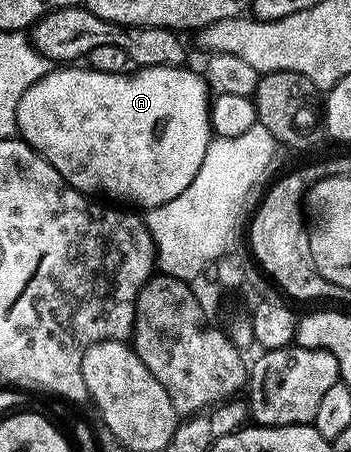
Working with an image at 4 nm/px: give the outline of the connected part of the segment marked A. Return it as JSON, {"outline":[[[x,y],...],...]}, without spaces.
{"outline":[[[83,66],[56,67],[25,90],[17,106],[18,135],[46,158],[65,182],[81,193],[106,198],[123,206],[143,208],[139,210],[173,202],[173,198],[197,178],[197,170],[201,170],[201,162],[205,162],[205,154],[213,139],[213,96],[207,93],[208,81],[204,77],[203,81],[191,66],[136,67],[119,73],[103,73],[90,66],[79,67]]]}

